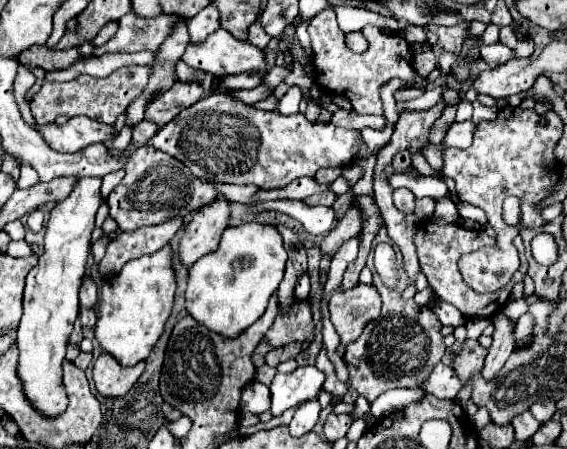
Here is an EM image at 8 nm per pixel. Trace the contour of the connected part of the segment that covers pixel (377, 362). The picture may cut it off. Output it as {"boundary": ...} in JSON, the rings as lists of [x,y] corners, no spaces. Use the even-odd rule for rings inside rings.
{"boundary":[[[376,275],[374,287],[382,295],[382,313],[364,333],[346,347],[344,361],[348,367],[348,389],[356,389],[358,395],[366,397],[370,403],[396,387],[420,387],[432,373],[446,353],[446,345],[440,335],[440,319],[430,305],[416,305],[414,299],[402,299],[402,291],[408,287],[408,279],[402,277],[400,285],[390,291]]]}

